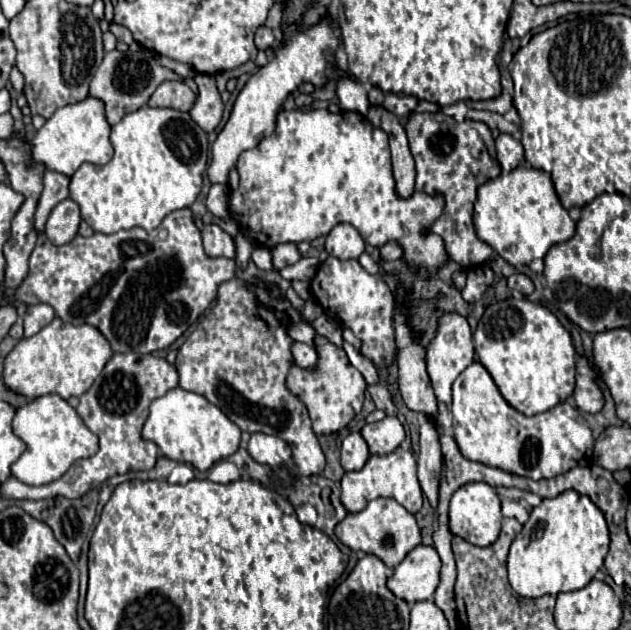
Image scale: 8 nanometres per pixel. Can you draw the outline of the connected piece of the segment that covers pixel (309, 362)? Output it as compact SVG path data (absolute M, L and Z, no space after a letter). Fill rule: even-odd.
M295 343L295 347L291 349L293 351L293 359L295 359L295 365L299 365L301 369L307 369L307 371L313 371L317 367L317 351L305 343Z

